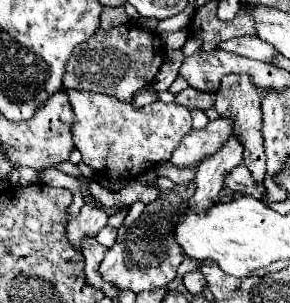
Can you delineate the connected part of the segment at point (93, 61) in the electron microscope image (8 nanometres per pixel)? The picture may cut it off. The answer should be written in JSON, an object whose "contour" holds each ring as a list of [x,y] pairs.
{"contour":[[[119,25],[107,31],[99,29],[87,43],[75,47],[75,53],[67,63],[63,85],[67,89],[105,93],[115,95],[121,101],[129,101],[139,89],[155,81],[155,75],[161,69],[163,61],[165,51],[157,33],[139,29],[135,25]]]}

